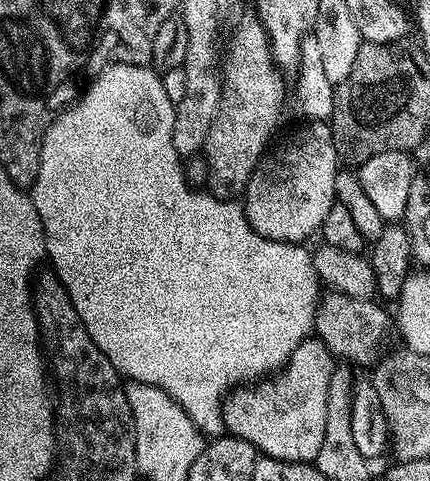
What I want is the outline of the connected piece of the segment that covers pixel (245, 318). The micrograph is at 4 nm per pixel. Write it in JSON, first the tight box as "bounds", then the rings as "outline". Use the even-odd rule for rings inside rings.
{"bounds":[32,62,320,436],"outline":[[[116,62],[106,66],[94,75],[77,101],[65,107],[48,128],[42,141],[40,168],[32,187],[32,197],[46,237],[46,258],[54,265],[51,266],[52,273],[68,292],[72,308],[76,308],[96,348],[108,356],[123,379],[163,389],[194,421],[198,431],[206,436],[218,436],[224,430],[222,403],[226,395],[239,386],[253,384],[281,370],[301,342],[311,337],[320,301],[320,283],[314,255],[309,249],[305,250],[305,245],[260,236],[260,232],[248,224],[245,209],[237,201],[217,198],[205,189],[194,189],[188,184],[183,170],[184,160],[172,145],[175,105],[175,99],[164,88],[162,78],[149,65],[129,66]]]}

